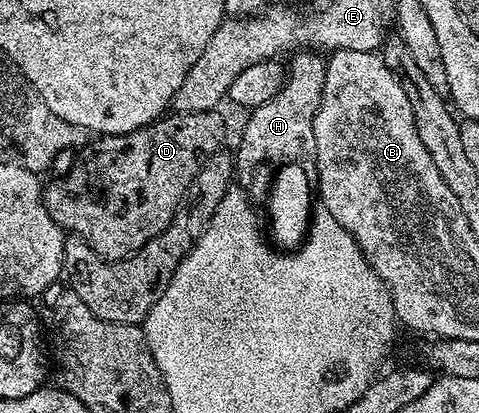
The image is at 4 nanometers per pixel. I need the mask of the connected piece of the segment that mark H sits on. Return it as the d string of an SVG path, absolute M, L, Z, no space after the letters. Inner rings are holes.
M297 51L288 58L285 85L267 103L248 114L234 158L234 180L252 200L264 200L275 170L292 159L316 156L314 123L323 99L326 58L317 51Z

